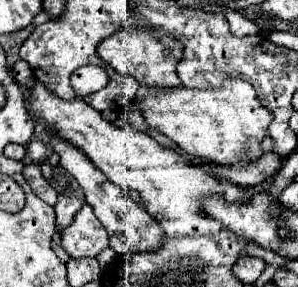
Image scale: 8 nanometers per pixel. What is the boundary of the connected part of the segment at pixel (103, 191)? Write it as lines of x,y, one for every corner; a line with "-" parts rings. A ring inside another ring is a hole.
52,138
52,146
54,152
60,154
60,164
66,168
68,174
72,174
78,180
78,184
84,190
86,202
92,206
96,218
110,234
110,248
114,248
118,254
144,254
144,252
156,252
164,246
166,236
162,234
160,224
142,206
132,202
122,188
112,184
78,148
70,146
68,142
58,142
58,138

